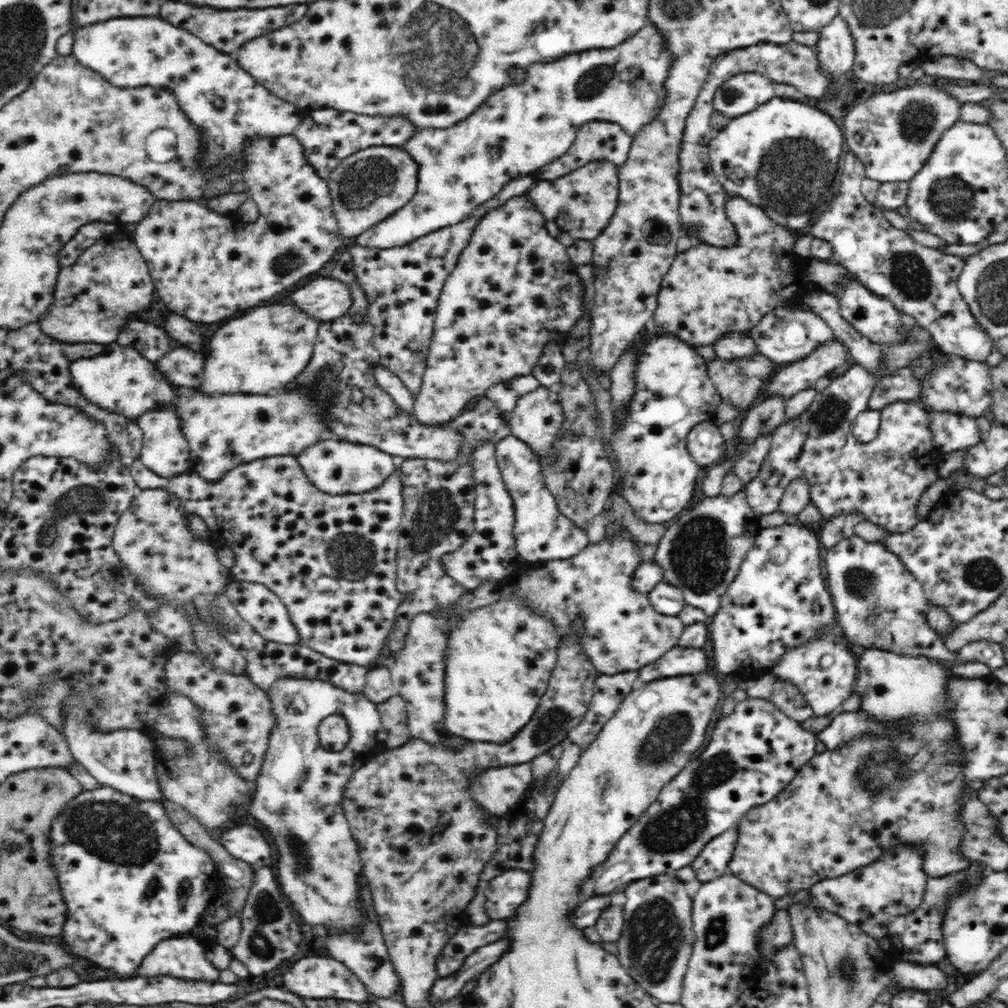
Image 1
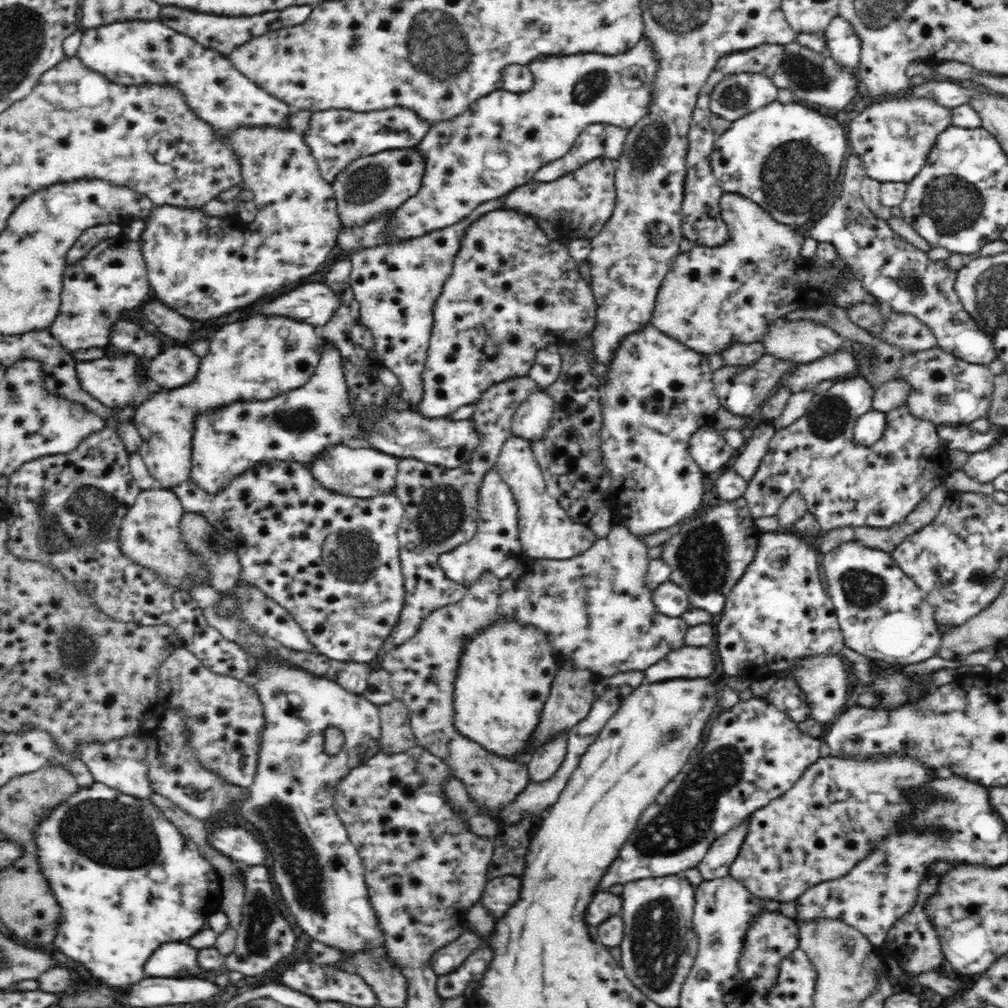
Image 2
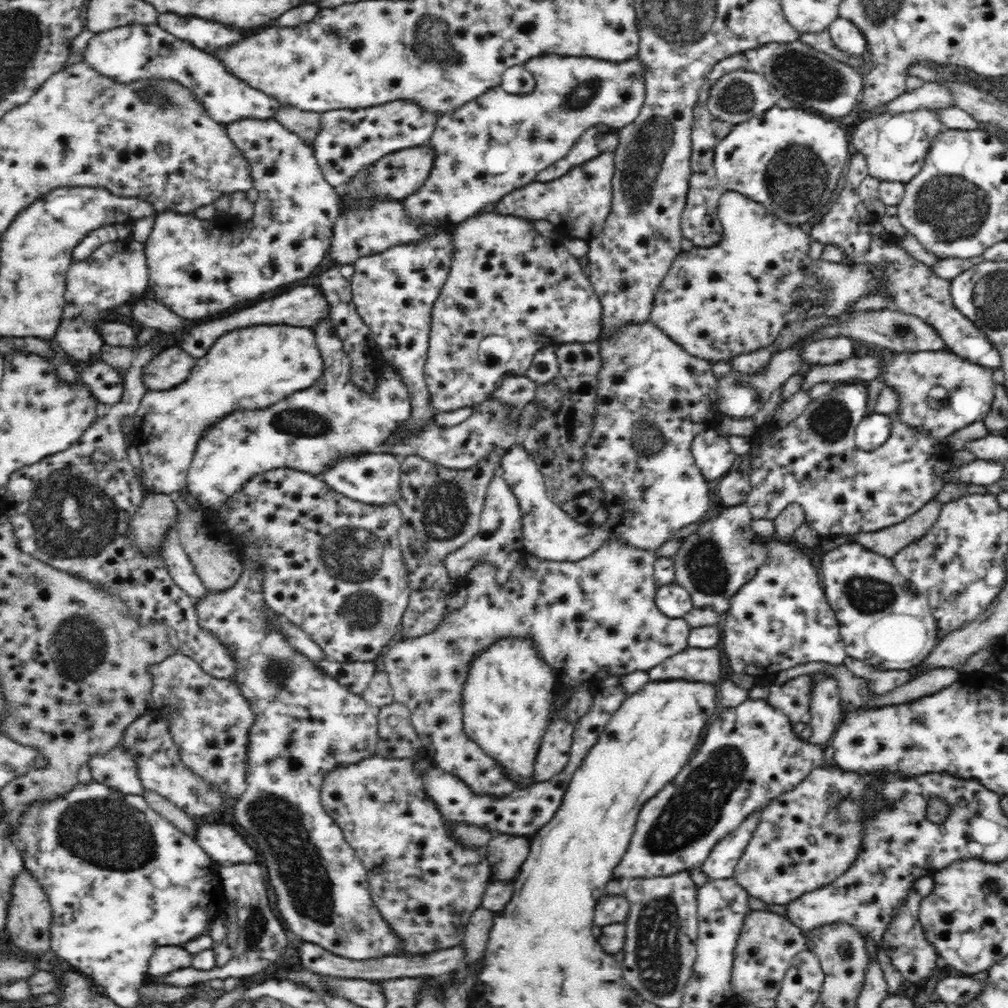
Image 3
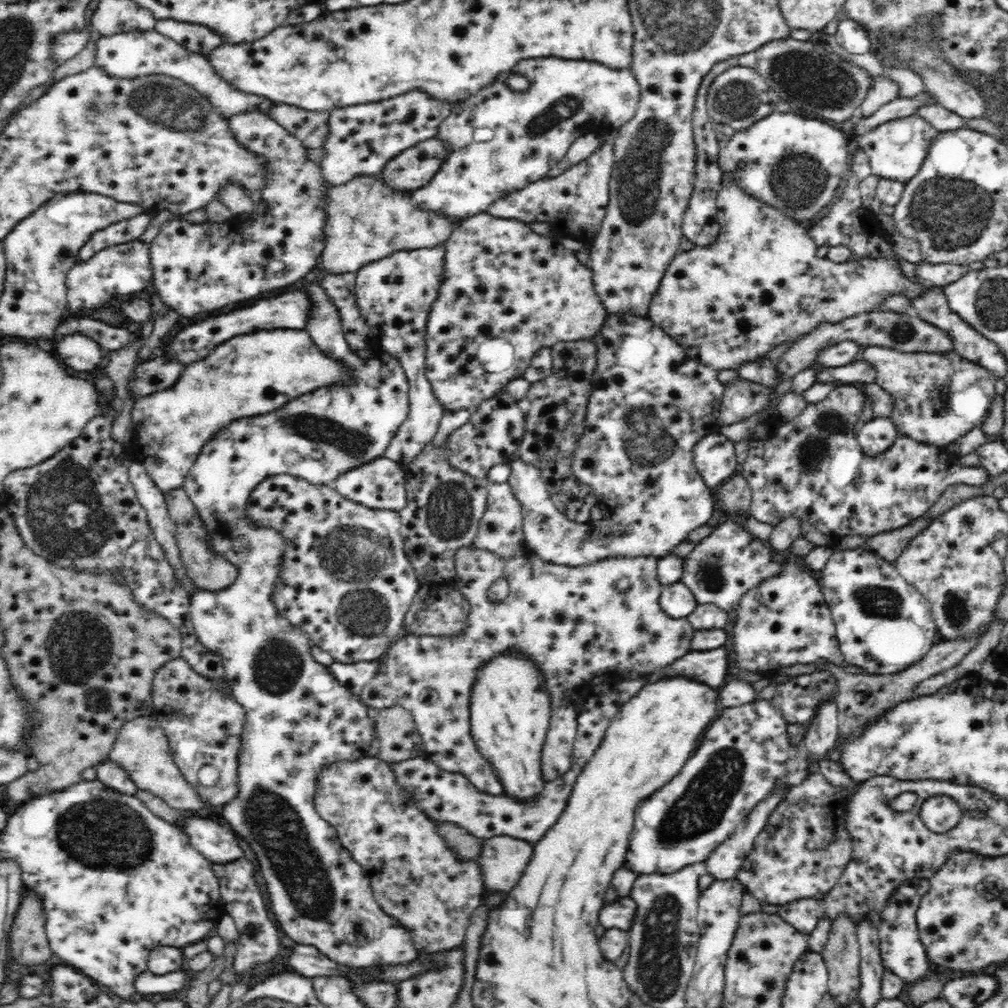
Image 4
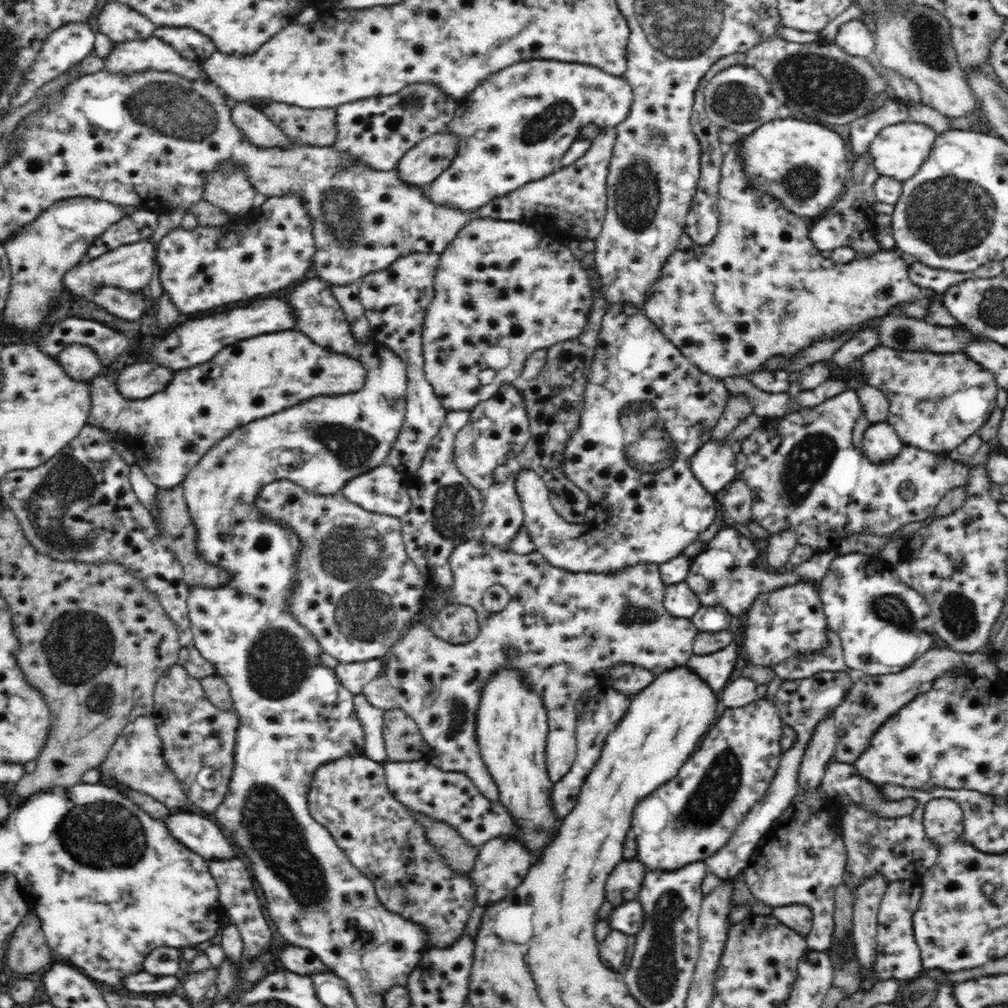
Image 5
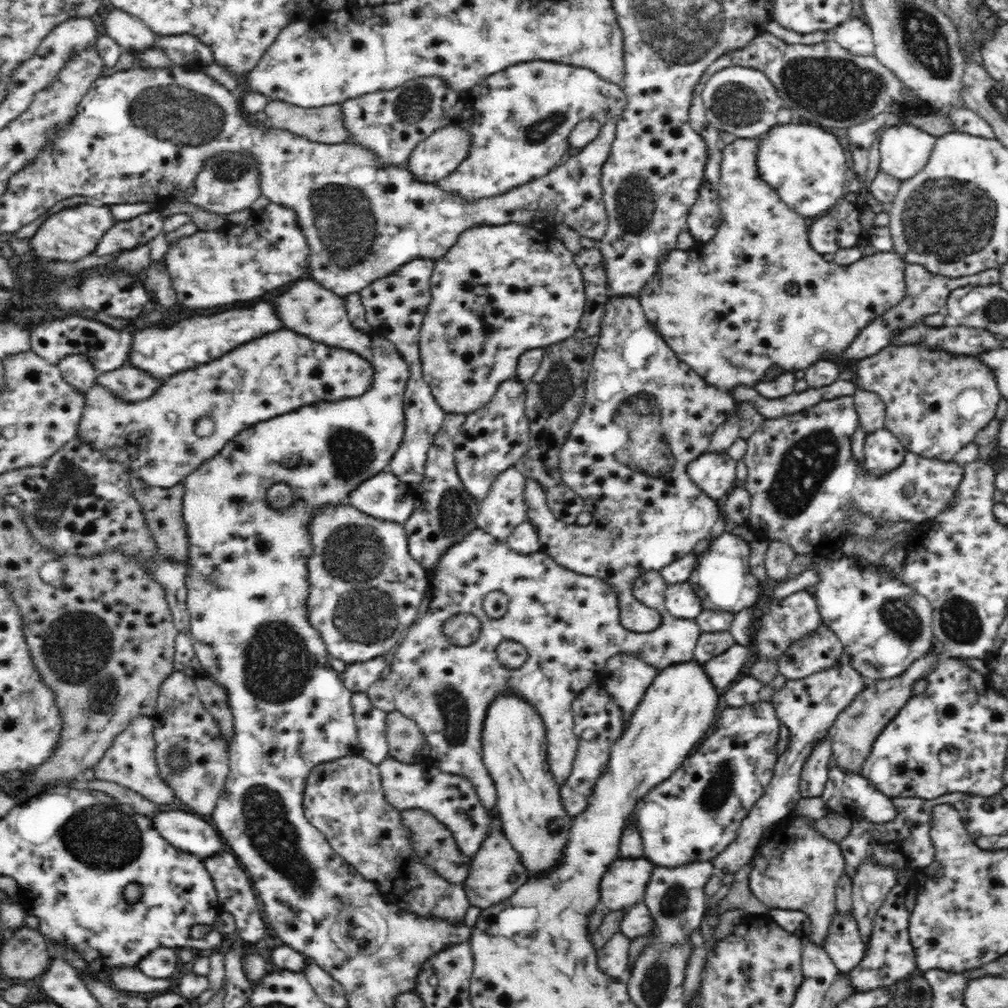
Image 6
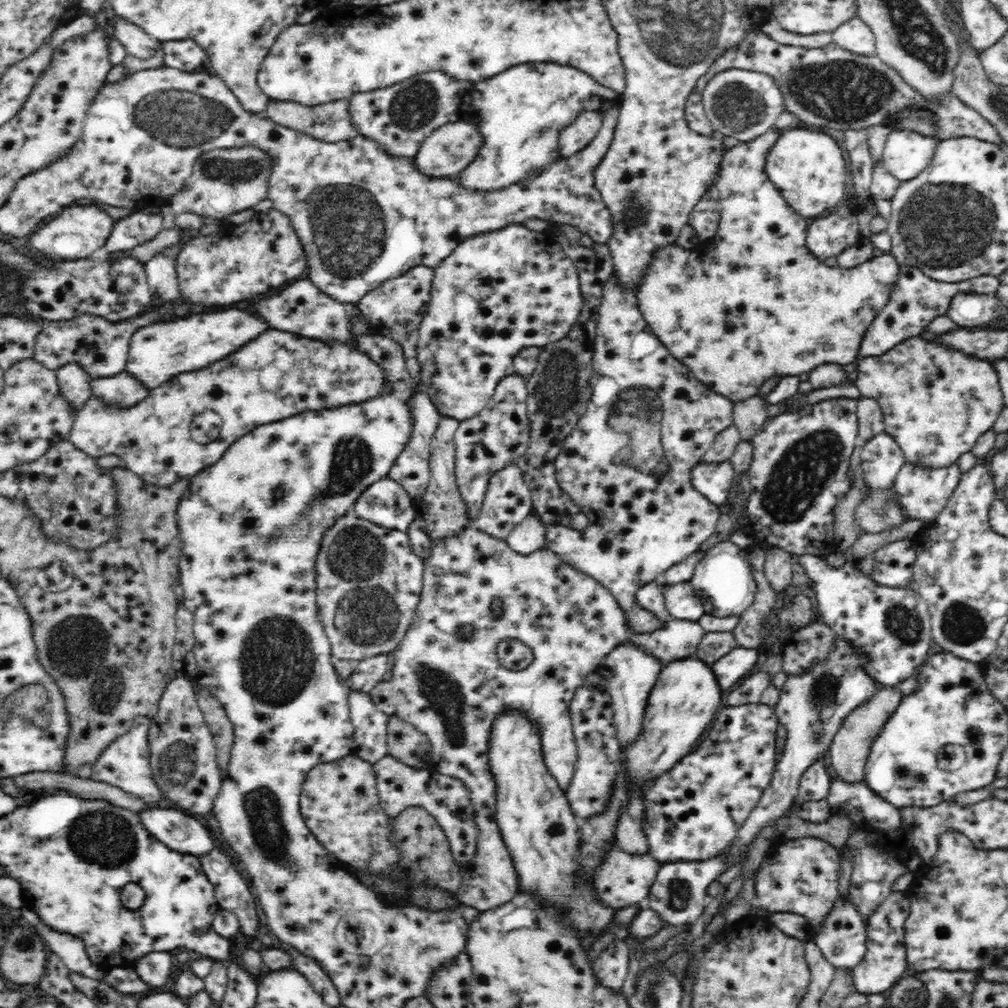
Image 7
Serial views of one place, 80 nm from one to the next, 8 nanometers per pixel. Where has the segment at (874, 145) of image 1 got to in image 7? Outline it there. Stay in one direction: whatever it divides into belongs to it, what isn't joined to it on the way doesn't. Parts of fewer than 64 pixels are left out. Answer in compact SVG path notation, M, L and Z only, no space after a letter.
M892 130L887 136L881 162L900 182L912 180L930 166L938 140L908 130Z

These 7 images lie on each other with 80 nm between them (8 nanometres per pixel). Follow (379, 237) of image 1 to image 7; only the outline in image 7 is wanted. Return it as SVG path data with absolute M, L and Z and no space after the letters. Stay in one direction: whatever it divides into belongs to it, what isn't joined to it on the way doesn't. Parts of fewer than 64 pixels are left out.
M528 63L507 68L504 72L489 79L473 83L469 96L469 108L476 114L475 126L483 136L478 156L471 161L459 179L460 186L468 191L500 191L501 188L520 183L530 176L540 175L546 167L560 158L558 136L564 126L578 117L583 111L594 110L602 116L613 107L621 106L621 95L611 88L606 88L590 76L572 66L558 63Z

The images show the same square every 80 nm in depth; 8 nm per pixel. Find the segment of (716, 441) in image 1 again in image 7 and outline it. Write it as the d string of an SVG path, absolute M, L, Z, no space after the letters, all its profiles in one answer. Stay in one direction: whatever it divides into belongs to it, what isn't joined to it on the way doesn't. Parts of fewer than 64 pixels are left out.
M730 462L710 464L710 466L700 463L692 469L691 475L693 487L712 504L718 507L728 504L732 478L734 478L734 469Z

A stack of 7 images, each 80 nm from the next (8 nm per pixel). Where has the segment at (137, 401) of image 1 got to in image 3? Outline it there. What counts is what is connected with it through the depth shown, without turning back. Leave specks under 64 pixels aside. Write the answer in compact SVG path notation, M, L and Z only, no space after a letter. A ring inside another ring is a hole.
M326 316L312 330L324 364L323 376L314 385L296 391L265 409L235 410L222 420L216 421L207 429L206 434L203 433L200 437L184 491L188 492L189 496L196 497L196 500L204 505L202 509L204 513L208 509L222 509L227 501L230 501L231 497L234 497L235 493L258 473L277 468L290 468L322 478L324 472L342 459L379 453L390 435L408 420L411 412L410 393L406 384L403 384L396 374L395 367L386 360L375 361L370 366L372 374L376 376L375 388L372 392L364 392L352 381L352 360L344 351L342 339L332 325L332 317ZM98 359L84 365L79 369L79 374L82 383L86 384L98 402L111 405L124 397L125 380L104 361Z

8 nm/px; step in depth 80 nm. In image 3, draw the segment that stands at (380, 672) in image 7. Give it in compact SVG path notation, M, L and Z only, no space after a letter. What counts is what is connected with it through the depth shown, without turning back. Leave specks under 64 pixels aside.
M326 659L317 663L320 669L345 686L350 692L361 695L370 679L381 669L379 661L356 661L340 664Z

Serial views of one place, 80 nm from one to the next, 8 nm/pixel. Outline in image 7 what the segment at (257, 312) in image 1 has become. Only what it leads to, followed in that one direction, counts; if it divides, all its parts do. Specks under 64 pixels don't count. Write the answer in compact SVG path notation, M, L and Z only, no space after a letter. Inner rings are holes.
M357 305L349 306L348 311L353 323L349 326L349 340L346 343L310 339L269 329L223 360L194 372L183 372L174 376L172 380L149 391L144 400L130 408L114 408L92 396L77 412L66 440L95 459L109 455L119 457L123 466L142 477L149 485L169 487L182 478L194 476L213 465L225 456L226 450L235 440L255 429L258 424L270 424L307 410L335 409L378 397L384 388L382 367L358 349L360 335L372 334L370 321L362 315ZM208 411L215 412L222 419L221 433L210 444L198 444L191 437L191 422L193 418Z

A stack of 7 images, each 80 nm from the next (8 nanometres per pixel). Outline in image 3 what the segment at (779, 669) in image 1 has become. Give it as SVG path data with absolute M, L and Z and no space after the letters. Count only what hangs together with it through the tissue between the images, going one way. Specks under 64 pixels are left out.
M824 673L812 675L810 714L811 735L806 741L827 748L844 719L841 696L832 676Z

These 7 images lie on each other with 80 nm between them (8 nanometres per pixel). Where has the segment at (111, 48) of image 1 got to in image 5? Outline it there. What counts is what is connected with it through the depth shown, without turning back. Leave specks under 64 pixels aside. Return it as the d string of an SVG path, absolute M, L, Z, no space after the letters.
M152 35L145 41L115 42L116 48L107 60L104 61L105 70L115 74L133 74L133 72L162 71L173 72L175 75L190 79L191 82L205 82L208 79L205 69L196 61L189 61L174 51L173 45L166 44L162 39Z

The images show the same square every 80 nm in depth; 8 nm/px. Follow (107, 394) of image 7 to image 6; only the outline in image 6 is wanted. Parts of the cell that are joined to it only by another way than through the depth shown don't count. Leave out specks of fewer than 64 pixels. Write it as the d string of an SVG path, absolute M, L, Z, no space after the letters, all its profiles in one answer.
M122 366L106 374L98 374L95 384L105 386L126 403L135 403L150 398L164 383L149 376L144 369Z

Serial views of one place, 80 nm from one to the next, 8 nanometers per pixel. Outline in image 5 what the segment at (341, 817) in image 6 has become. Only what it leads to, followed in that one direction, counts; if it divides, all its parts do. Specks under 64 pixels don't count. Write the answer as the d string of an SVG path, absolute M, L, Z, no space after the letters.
M342 757L332 763L322 764L314 771L309 784L309 812L318 825L329 830L338 848L345 852L353 866L372 879L380 902L392 912L417 923L430 935L430 947L449 947L461 935L470 912L477 904L476 886L469 874L457 876L445 866L430 843L426 843L423 827L413 818L411 811L389 792L385 769L370 757Z

